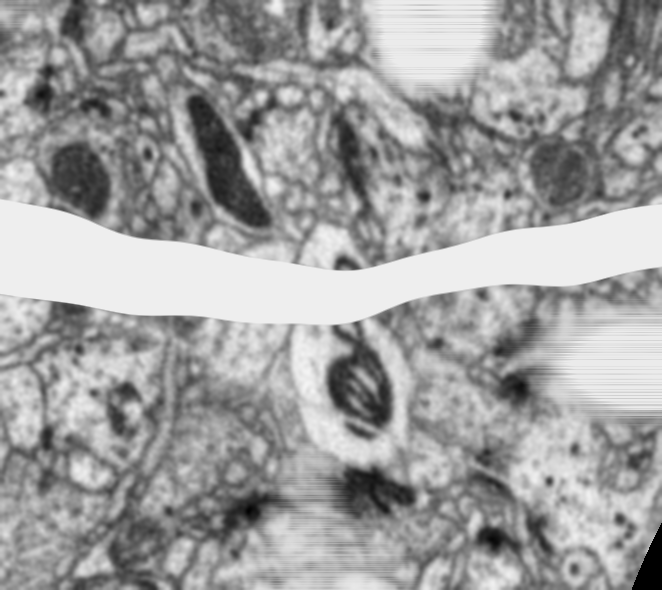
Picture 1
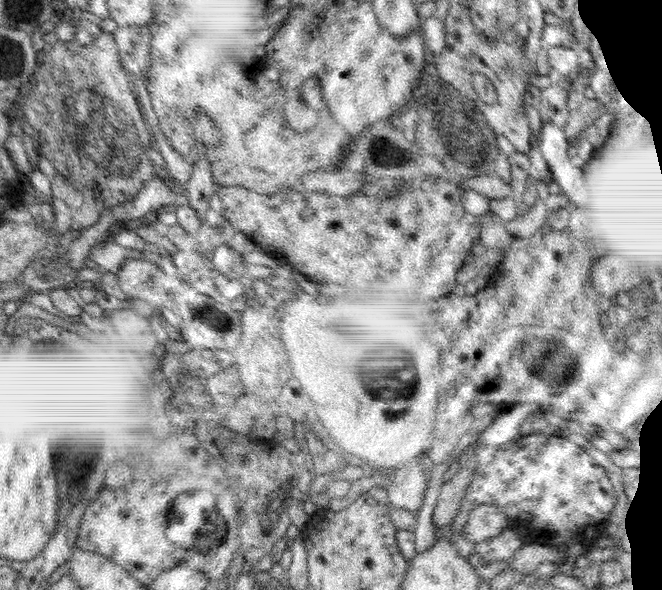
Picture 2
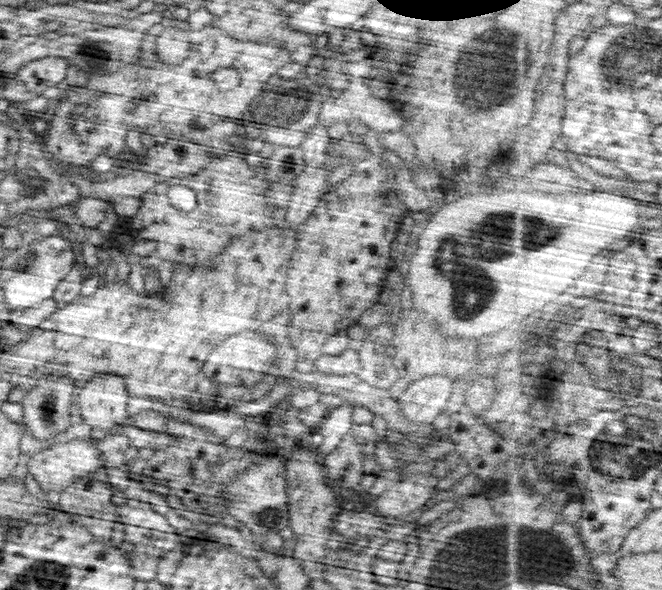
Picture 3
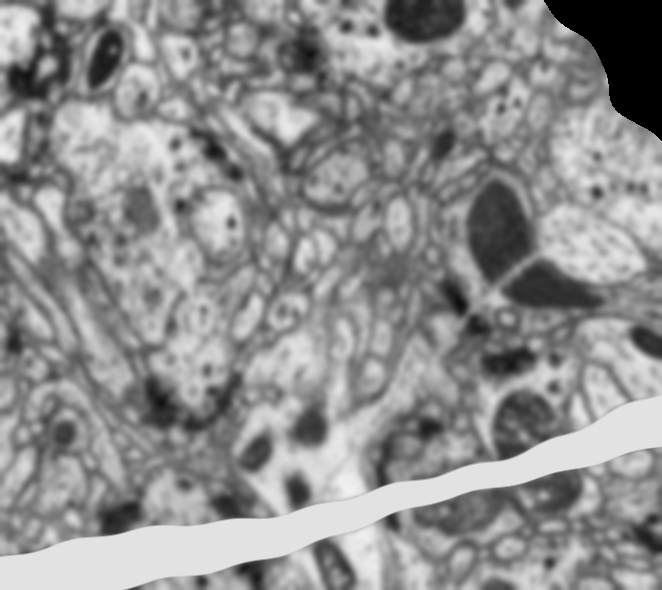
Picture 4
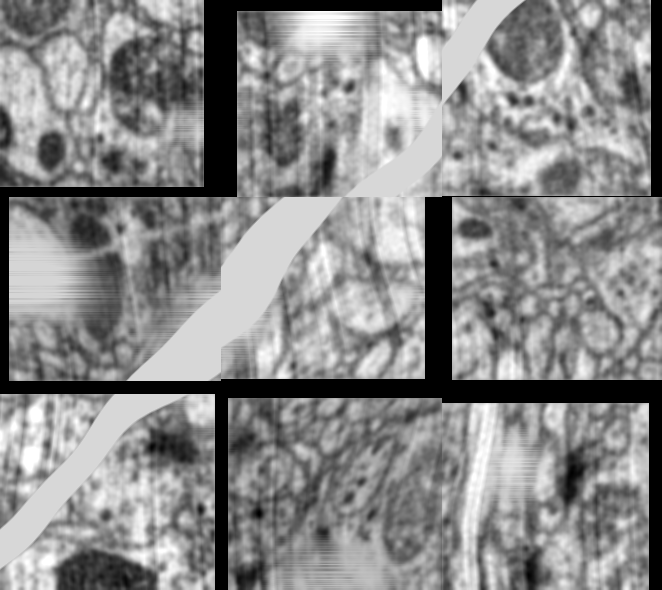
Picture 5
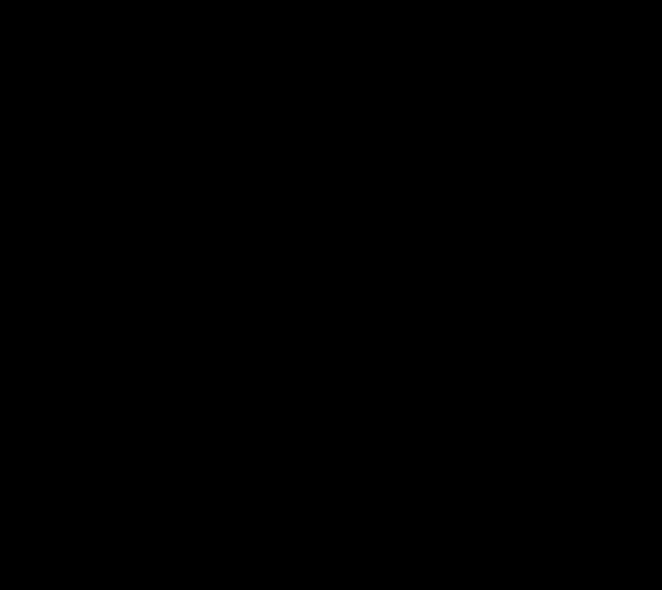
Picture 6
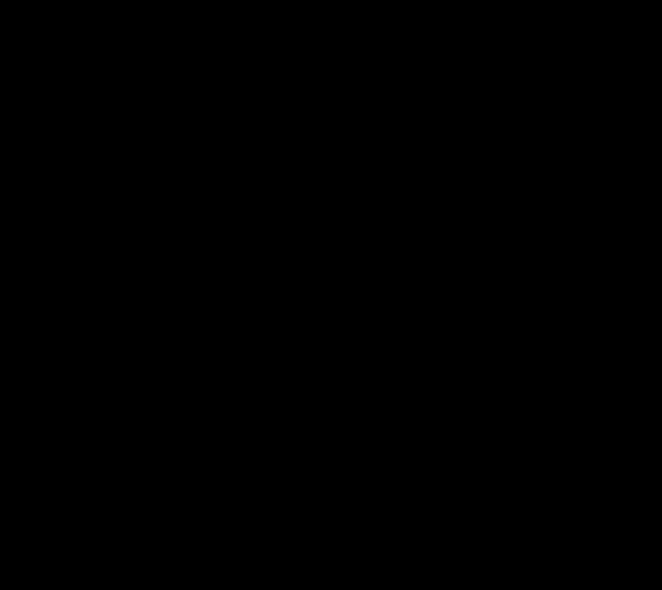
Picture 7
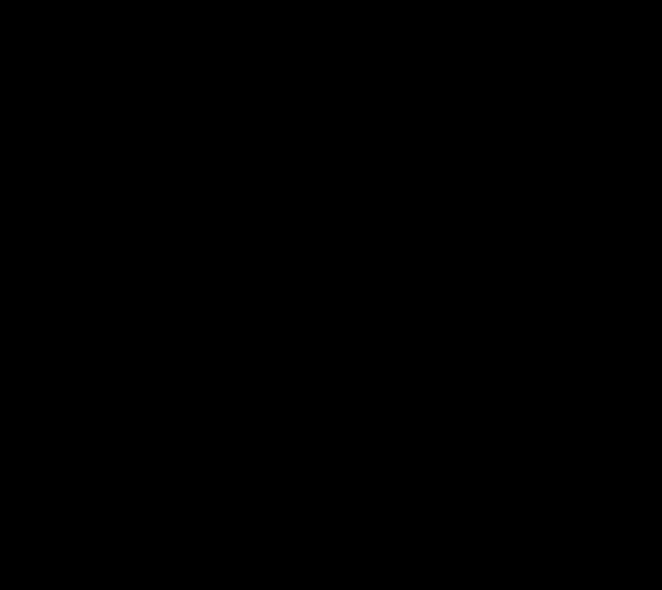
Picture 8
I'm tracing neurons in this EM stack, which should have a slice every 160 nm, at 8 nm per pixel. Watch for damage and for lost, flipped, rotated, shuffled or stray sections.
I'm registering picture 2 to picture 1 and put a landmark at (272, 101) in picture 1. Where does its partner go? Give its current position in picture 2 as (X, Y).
(172, 226)

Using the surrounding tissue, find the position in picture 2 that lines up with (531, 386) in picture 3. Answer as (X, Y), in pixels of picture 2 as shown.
(255, 425)

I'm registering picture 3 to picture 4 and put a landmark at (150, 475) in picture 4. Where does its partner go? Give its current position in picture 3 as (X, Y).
(393, 135)

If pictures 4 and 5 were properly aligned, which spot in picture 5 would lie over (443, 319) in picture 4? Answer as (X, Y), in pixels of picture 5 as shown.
(176, 247)

